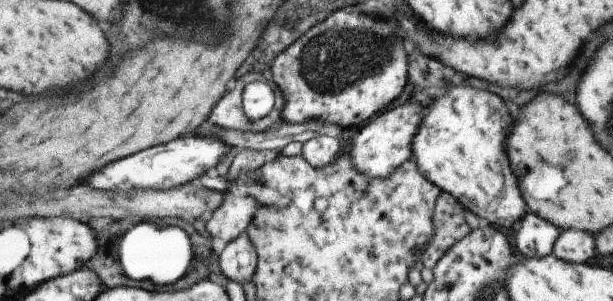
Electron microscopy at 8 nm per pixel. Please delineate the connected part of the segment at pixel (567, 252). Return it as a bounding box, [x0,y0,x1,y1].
[552,230,597,264]

